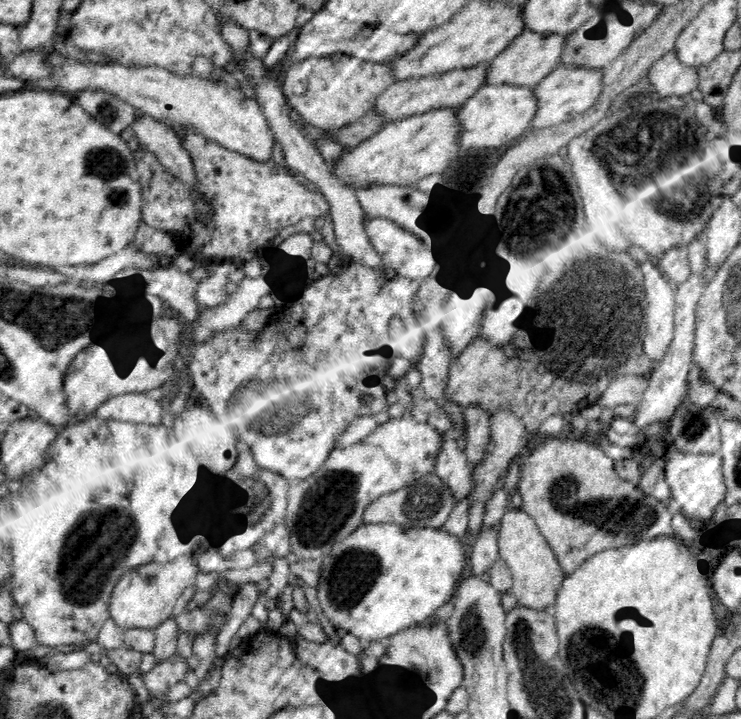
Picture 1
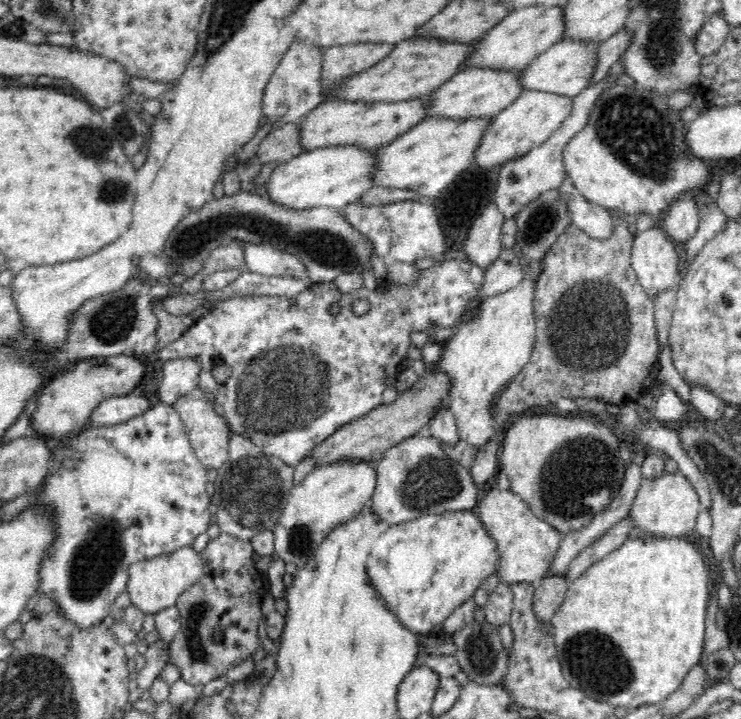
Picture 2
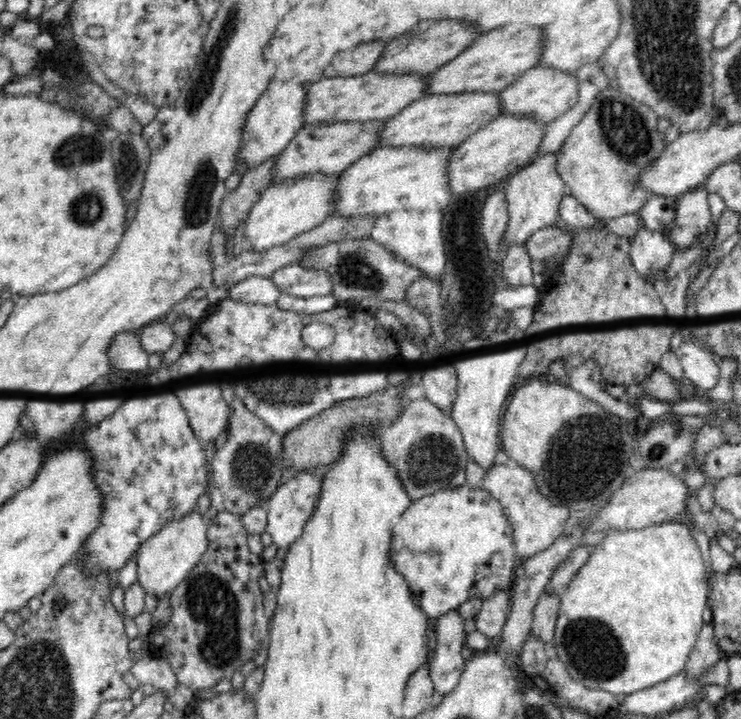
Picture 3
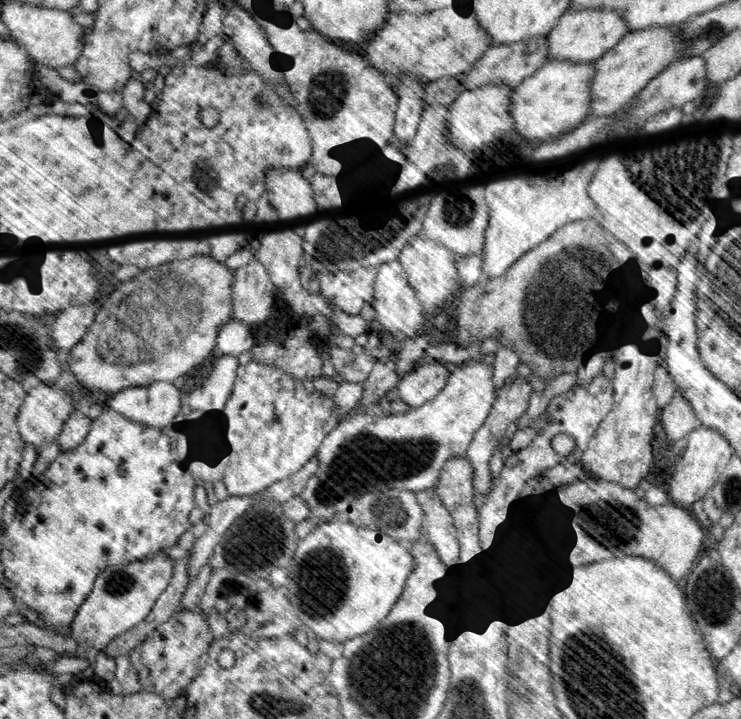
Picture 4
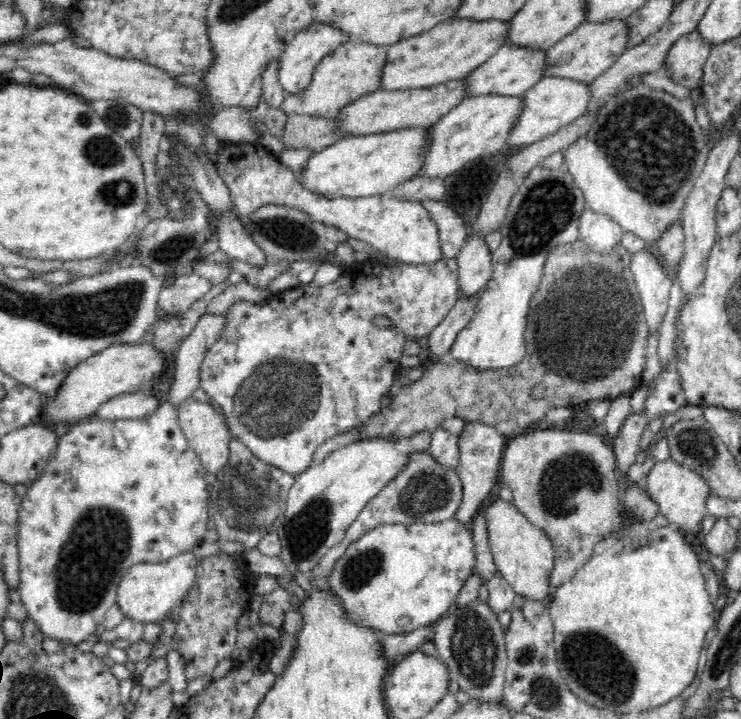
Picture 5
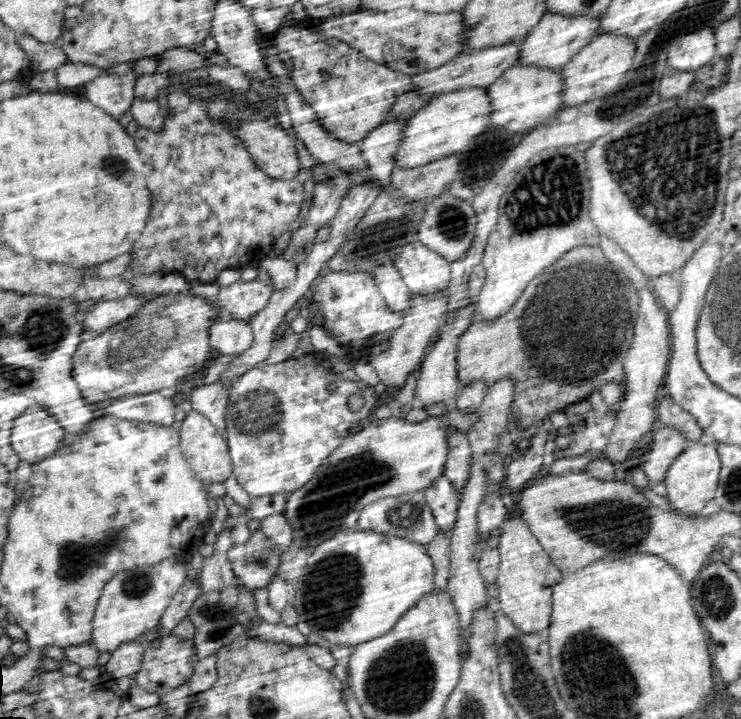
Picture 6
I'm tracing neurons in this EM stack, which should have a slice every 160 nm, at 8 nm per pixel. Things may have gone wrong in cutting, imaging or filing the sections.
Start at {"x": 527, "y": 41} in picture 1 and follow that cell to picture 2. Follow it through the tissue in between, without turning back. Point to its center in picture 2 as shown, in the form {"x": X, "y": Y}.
{"x": 475, "y": 92}

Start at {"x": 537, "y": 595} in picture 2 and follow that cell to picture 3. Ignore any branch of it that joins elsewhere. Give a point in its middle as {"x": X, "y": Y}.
{"x": 546, "y": 614}

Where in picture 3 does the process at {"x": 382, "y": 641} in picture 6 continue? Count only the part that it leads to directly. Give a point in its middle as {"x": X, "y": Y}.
{"x": 420, "y": 690}

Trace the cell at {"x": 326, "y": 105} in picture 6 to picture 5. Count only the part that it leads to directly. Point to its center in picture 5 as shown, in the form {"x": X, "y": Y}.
{"x": 352, "y": 70}

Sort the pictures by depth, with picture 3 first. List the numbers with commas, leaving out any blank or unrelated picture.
3, 2, 5, 1, 6, 4

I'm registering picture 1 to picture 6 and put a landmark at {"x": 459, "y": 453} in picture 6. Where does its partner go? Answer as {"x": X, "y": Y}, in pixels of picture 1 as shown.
{"x": 465, "y": 450}

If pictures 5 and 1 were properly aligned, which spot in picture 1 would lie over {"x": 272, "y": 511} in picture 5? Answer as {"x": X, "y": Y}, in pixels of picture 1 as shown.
{"x": 278, "y": 508}

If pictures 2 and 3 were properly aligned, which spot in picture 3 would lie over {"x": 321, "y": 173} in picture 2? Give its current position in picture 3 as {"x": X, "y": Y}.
{"x": 322, "y": 186}

